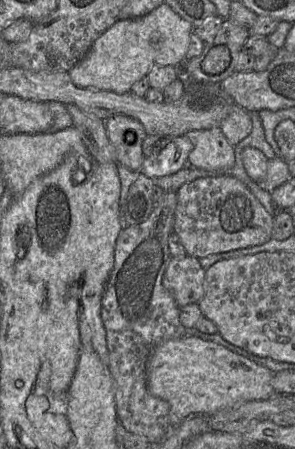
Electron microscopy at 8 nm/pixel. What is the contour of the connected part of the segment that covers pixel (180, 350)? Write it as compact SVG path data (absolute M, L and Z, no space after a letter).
M186 335L168 340L156 346L147 363L147 386L156 397L170 405L171 427L195 415L209 415L228 408L241 401L267 400L277 394L271 384L274 372L252 360L234 353L217 343L203 340L197 336Z

